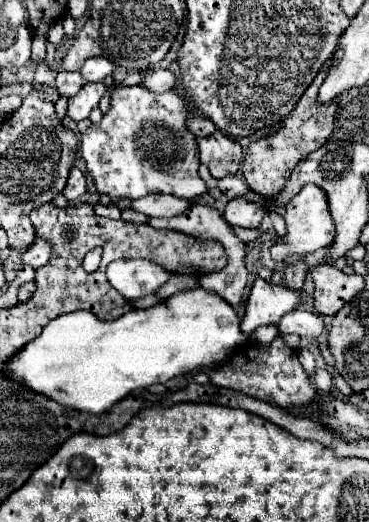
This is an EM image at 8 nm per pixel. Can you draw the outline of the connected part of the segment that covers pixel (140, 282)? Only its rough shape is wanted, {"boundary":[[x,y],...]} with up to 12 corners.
{"boundary":[[143,259],[107,265],[107,281],[129,301],[155,293],[169,277]]}

